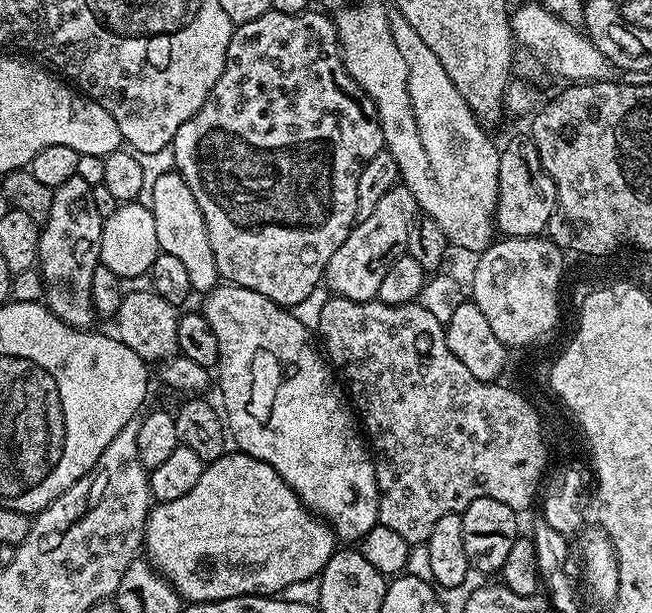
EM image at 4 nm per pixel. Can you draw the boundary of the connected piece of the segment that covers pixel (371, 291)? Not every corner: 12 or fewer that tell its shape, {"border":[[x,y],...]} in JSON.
{"border":[[403,186],[334,250],[329,293],[375,300],[417,216]]}

